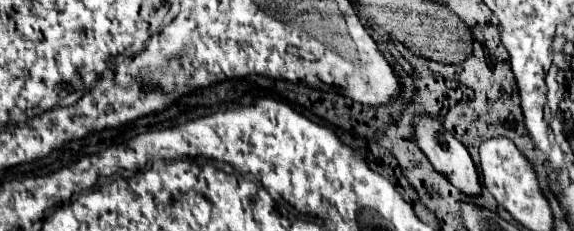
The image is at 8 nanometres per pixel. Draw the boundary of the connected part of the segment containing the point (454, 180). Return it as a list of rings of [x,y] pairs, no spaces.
[[[417,117],[415,119],[415,137],[419,147],[423,149],[423,153],[427,155],[427,159],[431,161],[431,165],[453,185],[457,187],[463,195],[467,197],[479,197],[481,195],[481,183],[479,183],[479,173],[473,165],[473,159],[467,151],[467,147],[461,141],[455,141],[455,137],[451,137],[451,133],[447,133],[443,129],[443,125],[439,125],[439,121],[435,121],[433,117]]]

